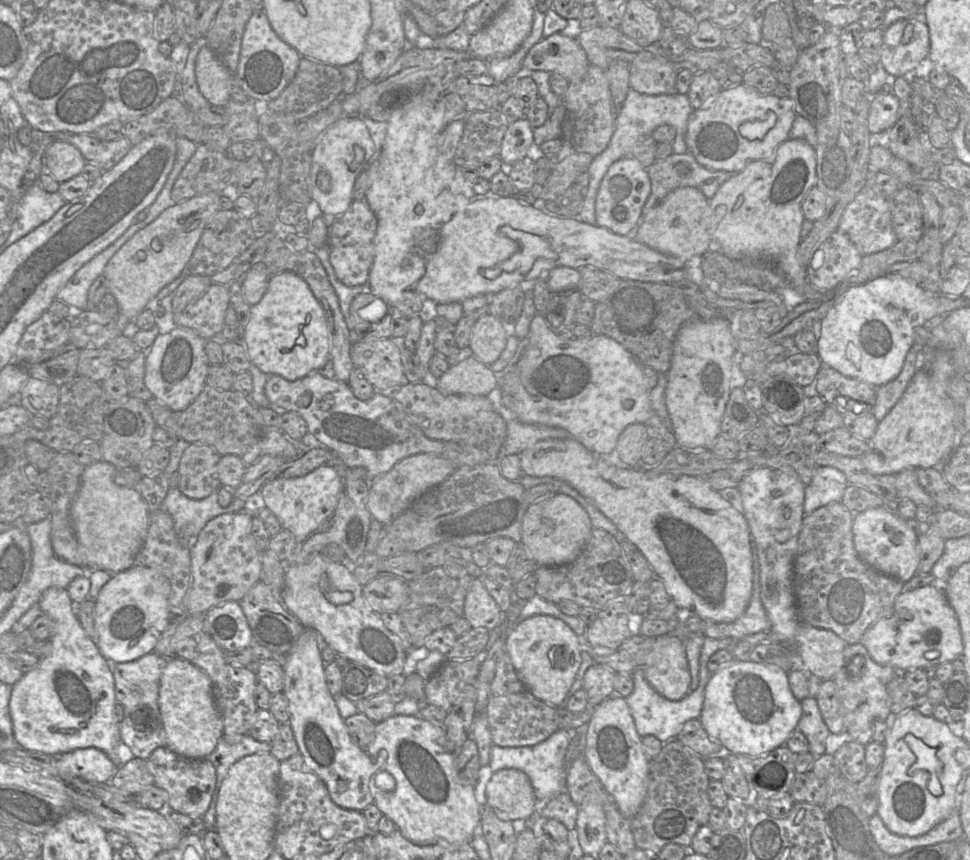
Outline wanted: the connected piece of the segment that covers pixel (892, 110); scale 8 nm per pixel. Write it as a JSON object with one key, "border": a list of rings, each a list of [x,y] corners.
{"border":[[[879,92],[871,96],[868,129],[871,134],[890,129],[899,118],[900,100],[891,93]]]}

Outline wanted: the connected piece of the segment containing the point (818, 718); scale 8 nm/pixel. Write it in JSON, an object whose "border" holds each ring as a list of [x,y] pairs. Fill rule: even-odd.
{"border":[[[806,697],[801,704],[803,713],[797,729],[806,736],[811,754],[818,757],[825,753],[826,739],[830,731],[821,715],[816,698]]]}

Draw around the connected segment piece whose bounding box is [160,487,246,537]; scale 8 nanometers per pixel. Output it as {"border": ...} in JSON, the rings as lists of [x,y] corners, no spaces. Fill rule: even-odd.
{"border":[[[170,487],[160,509],[173,518],[176,534],[186,526],[186,532],[191,537],[198,536],[213,518],[240,512],[245,503],[245,500],[234,497],[228,507],[222,507],[218,503],[218,490],[204,499],[194,500],[186,497],[178,488]]]}

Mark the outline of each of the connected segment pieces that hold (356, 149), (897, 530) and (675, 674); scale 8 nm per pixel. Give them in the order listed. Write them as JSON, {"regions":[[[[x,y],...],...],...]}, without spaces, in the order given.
{"regions":[[[[360,116],[343,117],[319,134],[312,154],[309,192],[311,199],[319,205],[323,214],[341,216],[345,213],[353,201],[352,191],[356,178],[374,156],[376,156],[376,146]]],[[[884,505],[854,514],[852,533],[858,556],[873,569],[890,575],[902,583],[908,582],[917,573],[918,533],[895,510]]],[[[665,634],[656,637],[646,664],[637,666],[643,667],[645,679],[650,686],[670,701],[679,701],[688,695],[691,676],[686,657],[685,643],[675,635]]]]}

